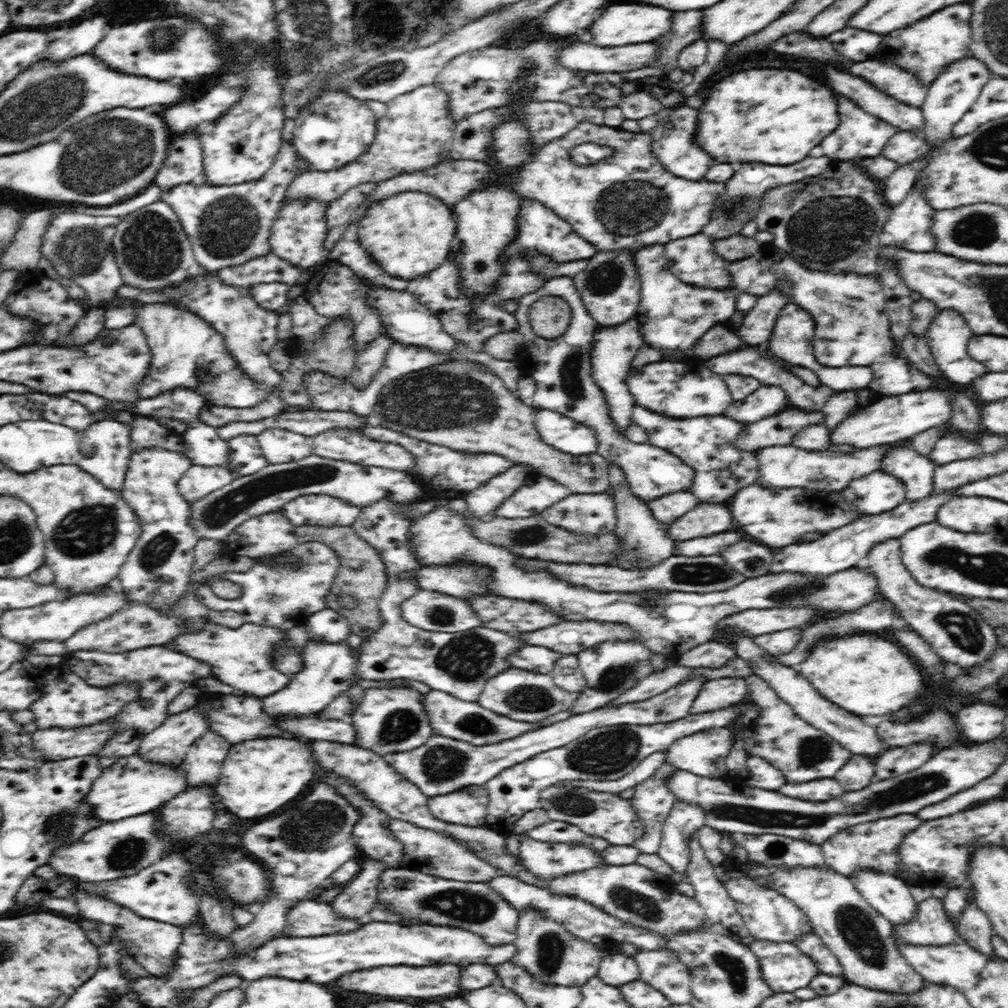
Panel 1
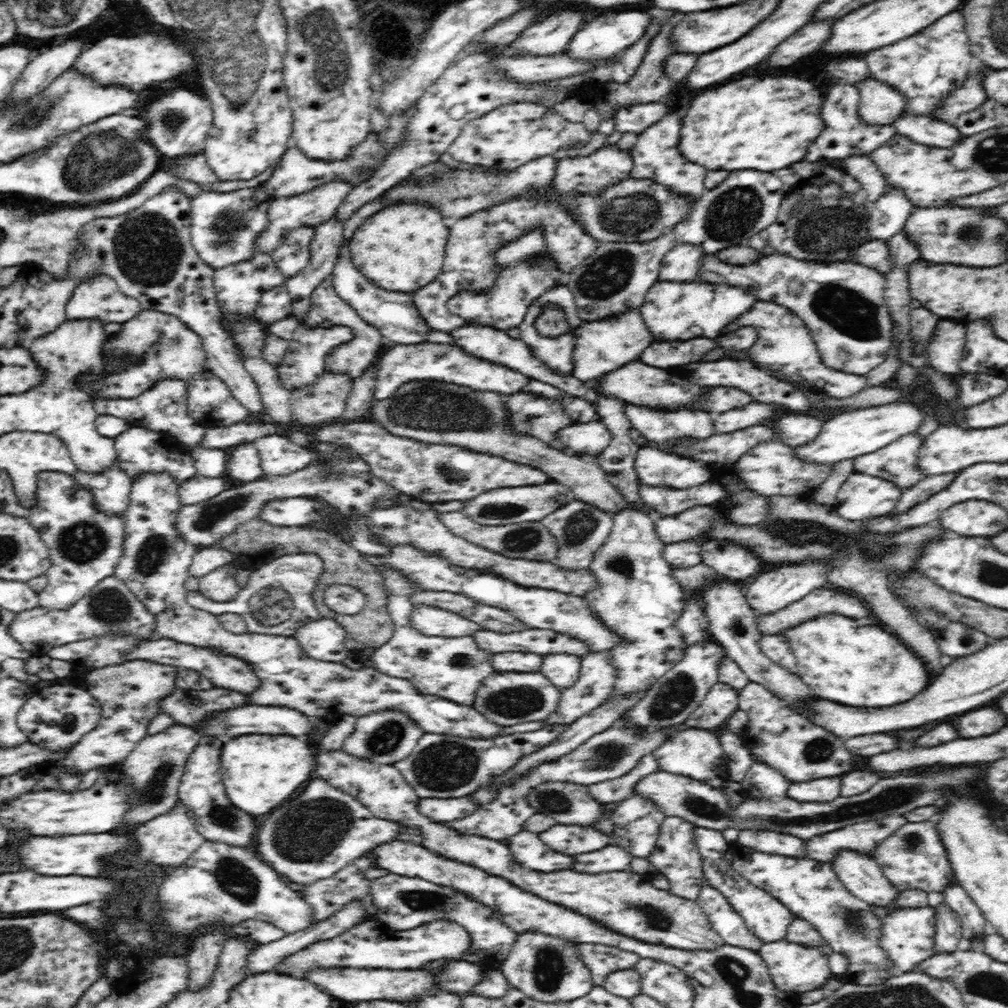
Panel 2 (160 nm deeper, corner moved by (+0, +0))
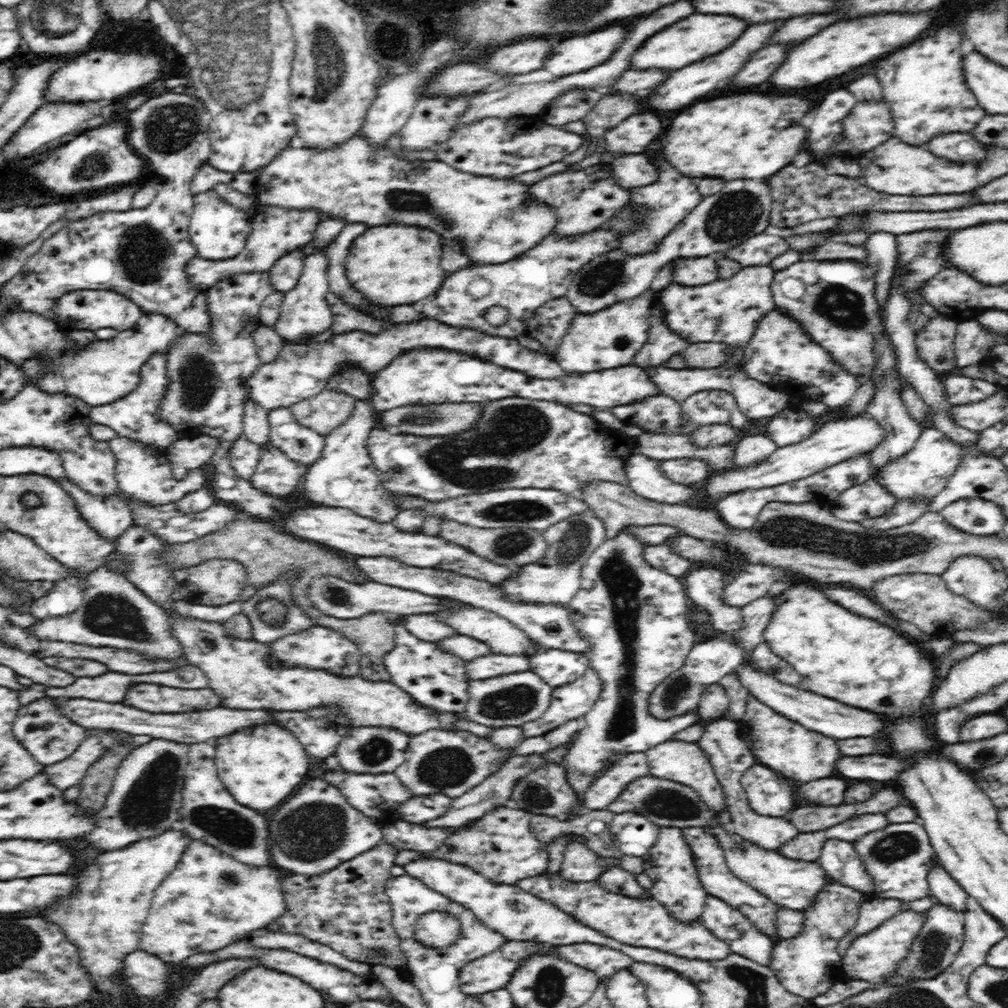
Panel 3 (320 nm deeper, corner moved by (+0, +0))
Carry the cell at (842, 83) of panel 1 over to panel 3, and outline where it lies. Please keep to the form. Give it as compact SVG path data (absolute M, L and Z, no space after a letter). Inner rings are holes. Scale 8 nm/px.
M947 133L936 136L926 144L927 150L935 156L942 156L954 162L982 162L986 148L970 133Z

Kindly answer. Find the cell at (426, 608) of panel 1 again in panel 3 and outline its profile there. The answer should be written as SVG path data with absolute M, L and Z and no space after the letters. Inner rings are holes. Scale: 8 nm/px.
M432 613L409 615L406 617L406 630L422 641L436 644L458 634L450 625L438 621L436 614Z

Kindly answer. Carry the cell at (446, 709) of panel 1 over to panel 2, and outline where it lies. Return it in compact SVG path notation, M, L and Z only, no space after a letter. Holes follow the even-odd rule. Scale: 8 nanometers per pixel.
M144 472L133 479L124 514L125 543L114 574L155 617L158 638L245 660L260 680L258 690L248 694L248 700L258 706L286 706L307 716L322 716L336 710L341 715L352 714L356 718L380 710L400 710L415 720L425 733L471 739L494 738L500 734L505 726L494 724L476 708L420 693L410 681L398 680L374 668L352 670L342 663L310 658L294 636L233 634L220 625L216 616L189 605L184 582L189 577L197 549L180 537L175 529L177 512L182 506L178 491L179 485L169 472Z

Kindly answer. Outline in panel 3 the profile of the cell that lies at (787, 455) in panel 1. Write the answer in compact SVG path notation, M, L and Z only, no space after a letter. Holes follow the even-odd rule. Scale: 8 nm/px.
M750 435L743 437L735 444L735 467L756 465L765 461L779 447L770 437L764 435Z

